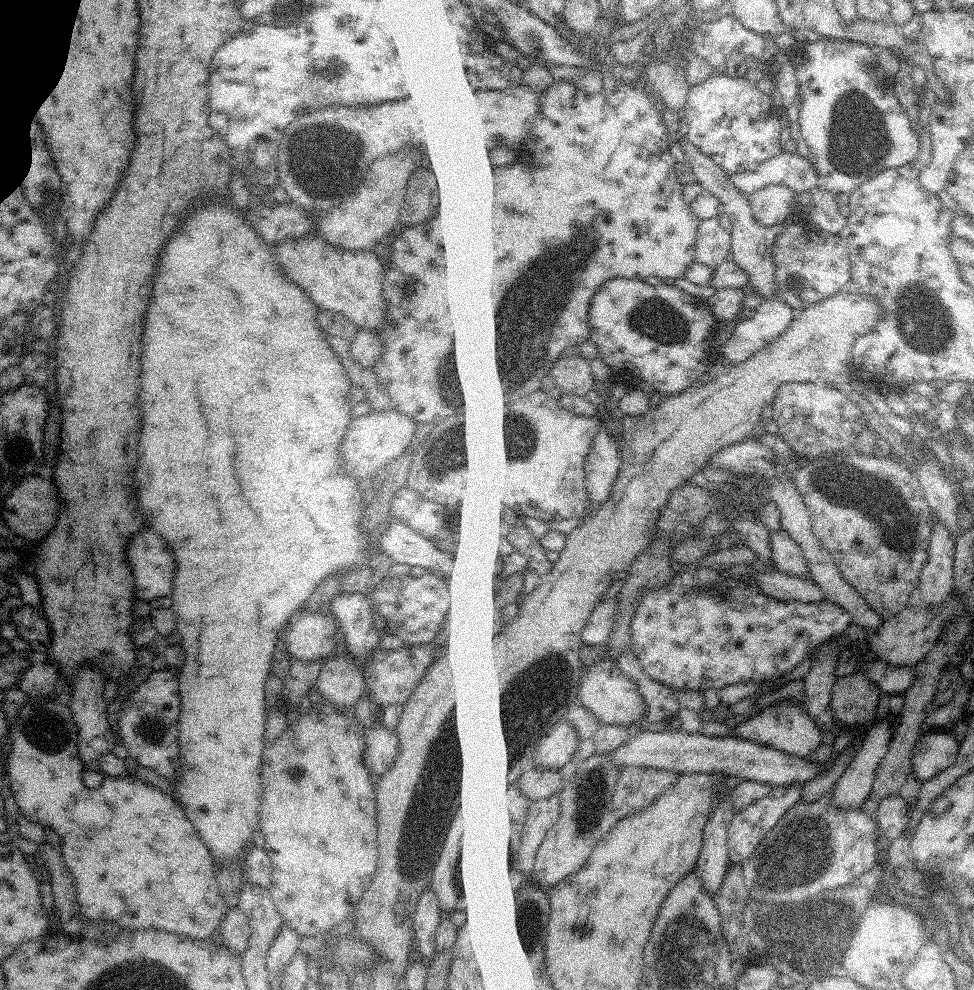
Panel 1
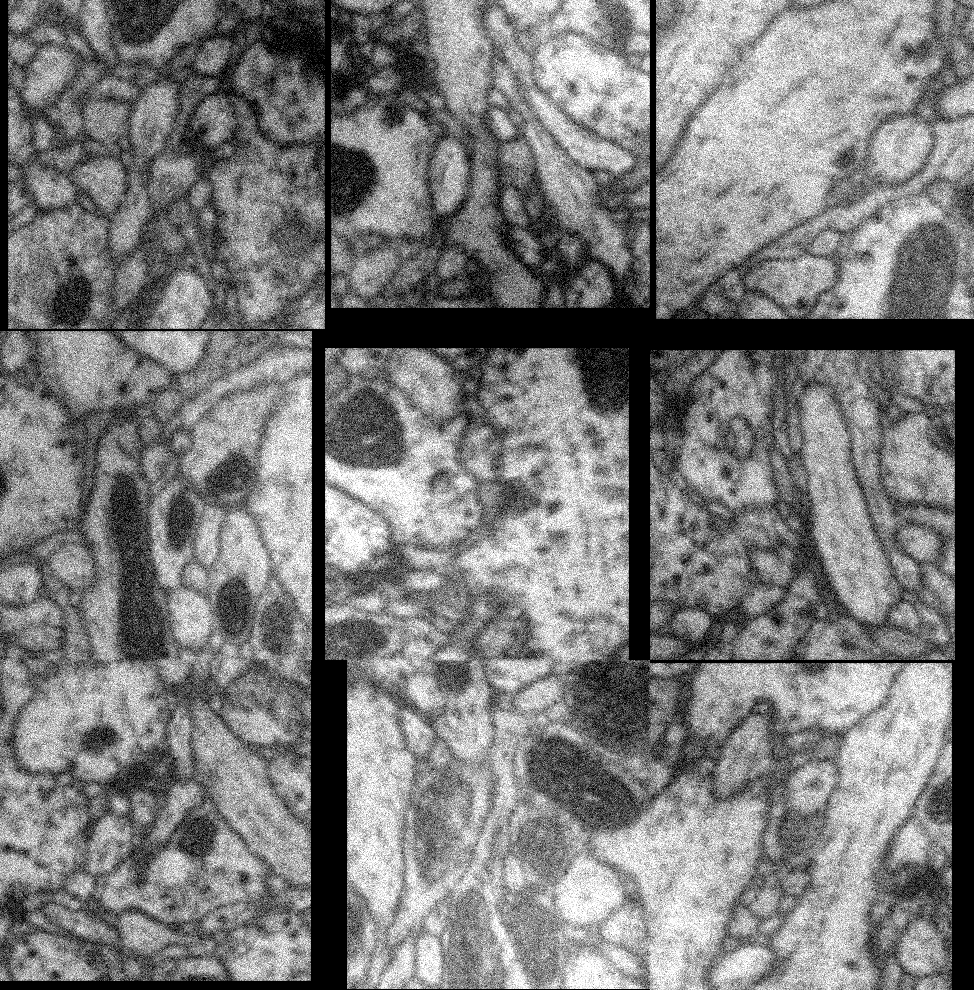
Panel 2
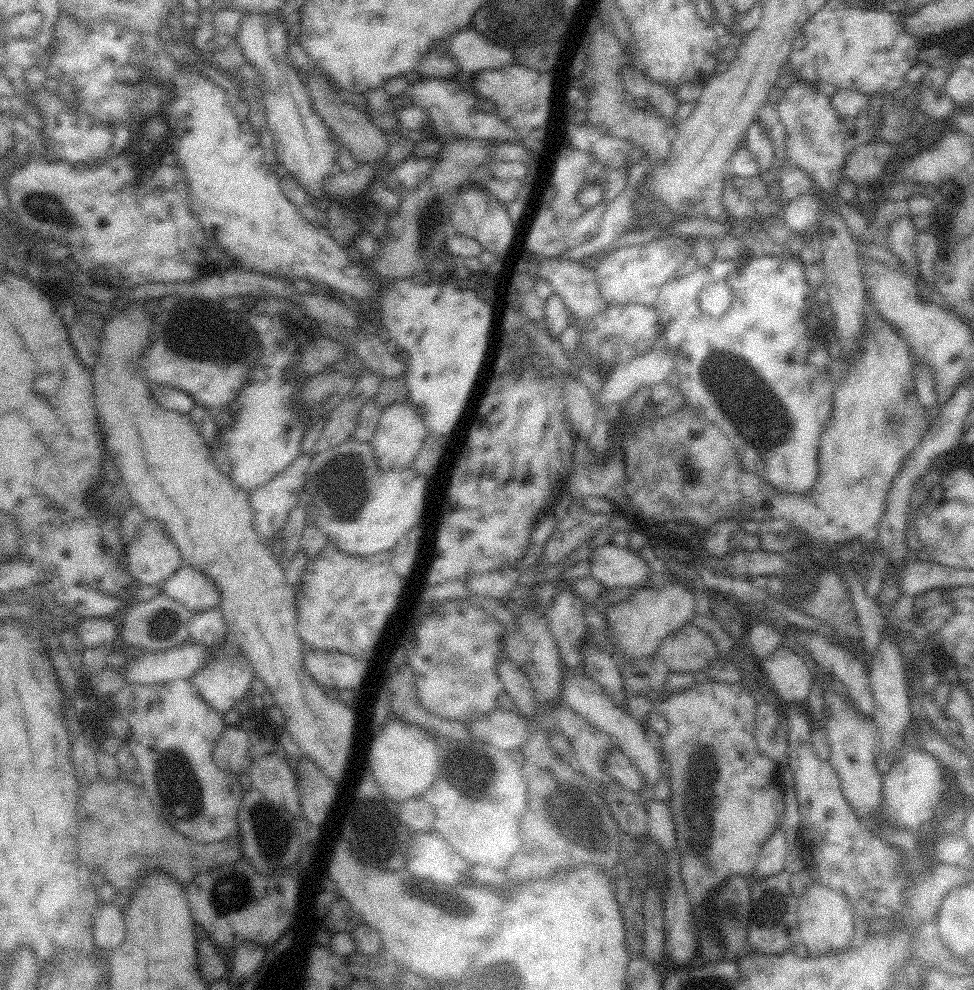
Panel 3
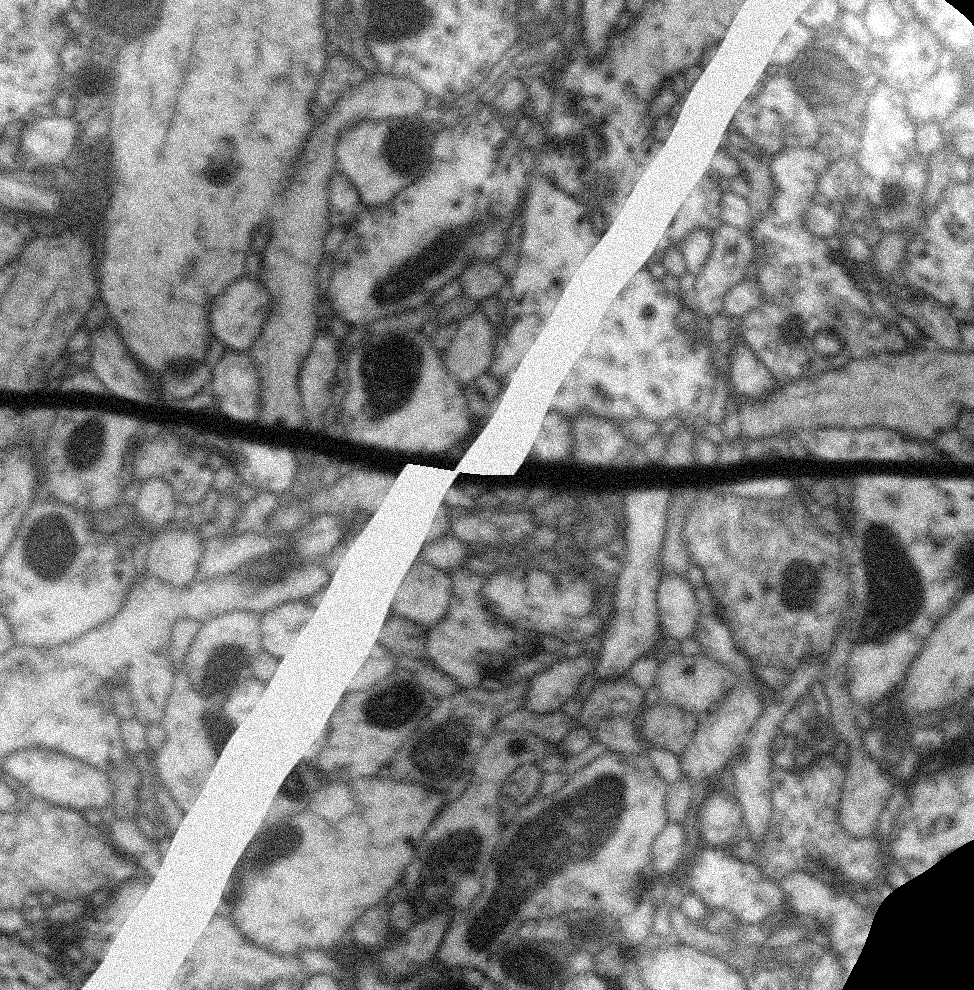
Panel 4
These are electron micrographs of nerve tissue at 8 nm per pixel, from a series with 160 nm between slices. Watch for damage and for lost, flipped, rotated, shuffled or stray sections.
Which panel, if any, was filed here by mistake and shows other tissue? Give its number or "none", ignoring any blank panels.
none

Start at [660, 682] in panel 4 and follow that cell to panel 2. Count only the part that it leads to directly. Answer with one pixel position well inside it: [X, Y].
[105, 178]

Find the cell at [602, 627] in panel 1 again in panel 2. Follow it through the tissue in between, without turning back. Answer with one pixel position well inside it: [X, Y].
[570, 188]

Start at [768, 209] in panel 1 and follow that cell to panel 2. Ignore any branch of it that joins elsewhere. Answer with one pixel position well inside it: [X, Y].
[145, 937]

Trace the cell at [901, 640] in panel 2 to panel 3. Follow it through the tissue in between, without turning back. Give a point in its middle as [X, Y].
[866, 163]

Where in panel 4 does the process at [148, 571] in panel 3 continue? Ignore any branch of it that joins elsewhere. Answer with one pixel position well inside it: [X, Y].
[235, 319]

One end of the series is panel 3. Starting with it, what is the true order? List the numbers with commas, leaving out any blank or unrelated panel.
3, 4, 2, 1

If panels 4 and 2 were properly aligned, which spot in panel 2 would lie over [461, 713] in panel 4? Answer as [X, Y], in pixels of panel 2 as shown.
[273, 657]

